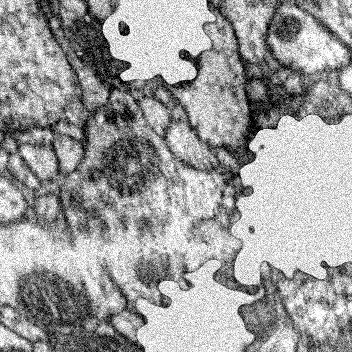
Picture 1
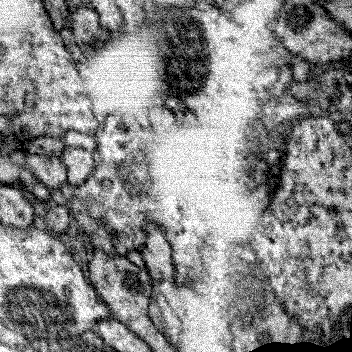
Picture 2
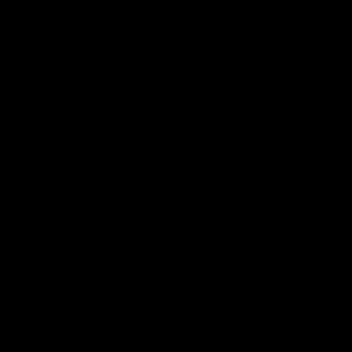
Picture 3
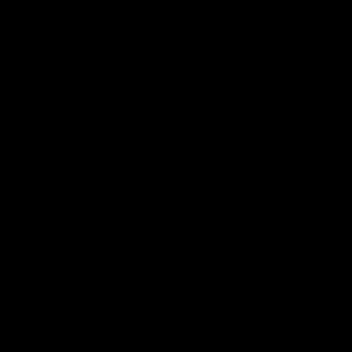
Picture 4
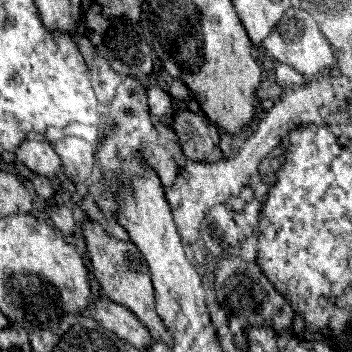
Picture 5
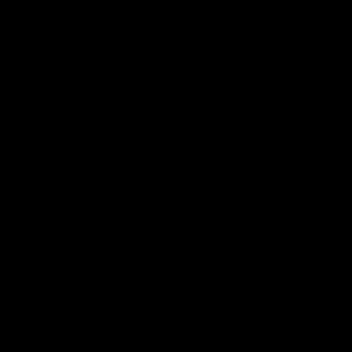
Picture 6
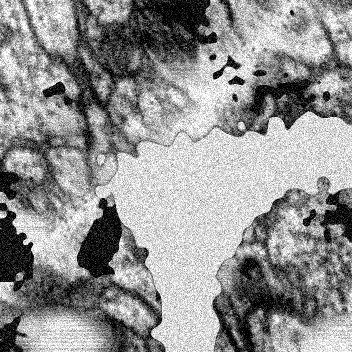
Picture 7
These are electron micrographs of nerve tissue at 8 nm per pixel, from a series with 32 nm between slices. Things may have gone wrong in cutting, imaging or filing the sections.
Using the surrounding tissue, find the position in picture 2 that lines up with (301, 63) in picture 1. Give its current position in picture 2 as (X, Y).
(315, 53)

